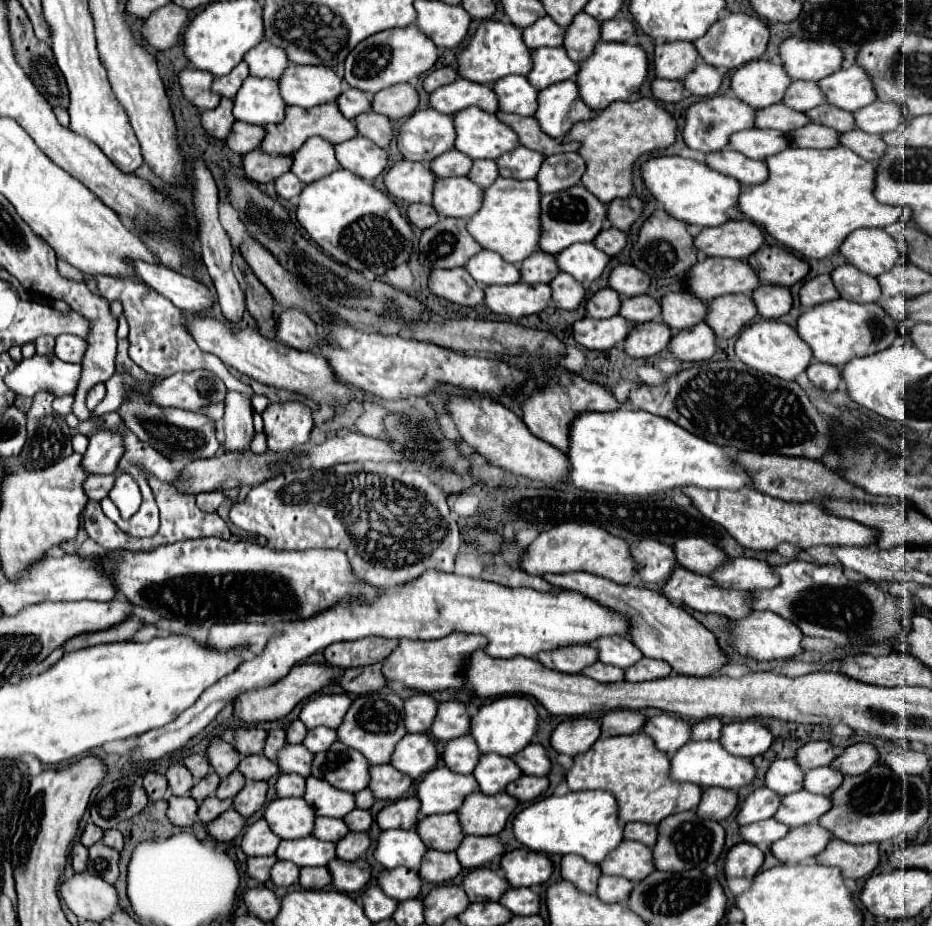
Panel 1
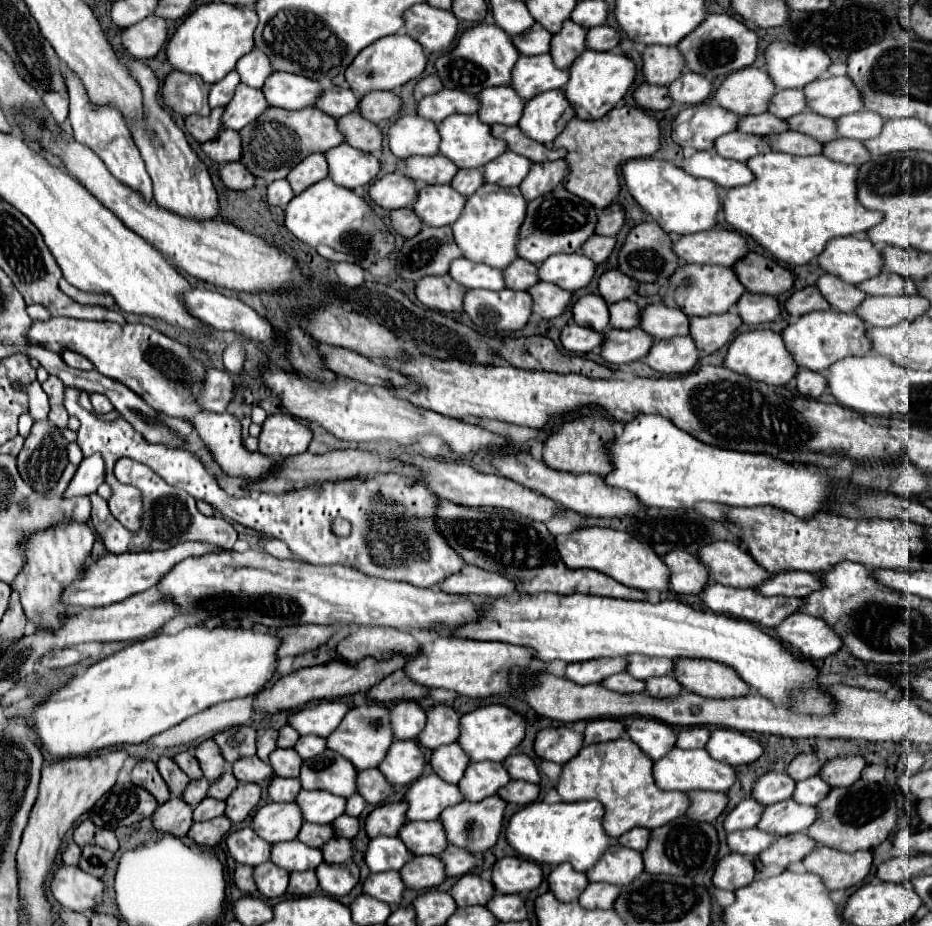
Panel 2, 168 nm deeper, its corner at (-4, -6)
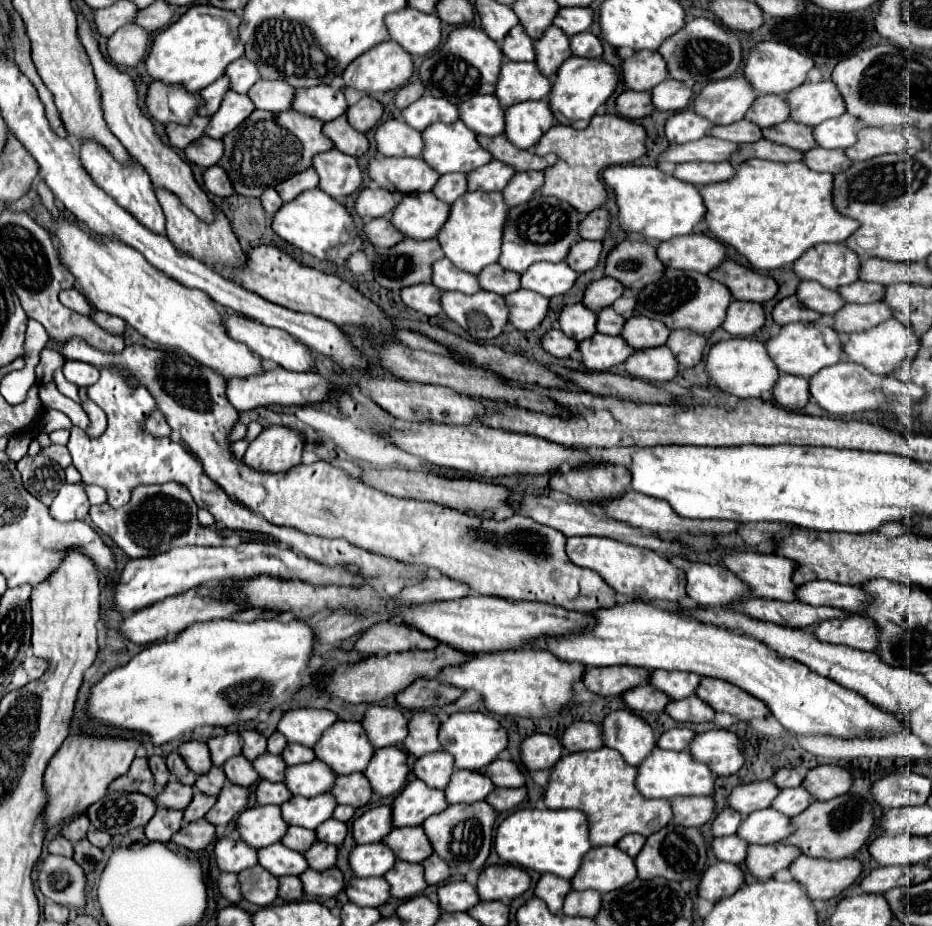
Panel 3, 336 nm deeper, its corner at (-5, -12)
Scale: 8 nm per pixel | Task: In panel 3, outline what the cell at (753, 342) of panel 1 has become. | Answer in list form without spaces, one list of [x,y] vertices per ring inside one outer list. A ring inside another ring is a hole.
[[[748,337],[748,339],[728,339],[712,345],[706,357],[706,371],[710,381],[714,381],[716,387],[720,387],[726,393],[732,393],[740,399],[760,397],[766,391],[772,391],[776,385],[776,379],[780,377],[780,371],[776,371],[776,363],[768,359],[766,343]]]

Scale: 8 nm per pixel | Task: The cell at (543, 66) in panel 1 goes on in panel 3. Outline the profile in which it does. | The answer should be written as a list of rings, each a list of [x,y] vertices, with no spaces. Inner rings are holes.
[[[506,61],[496,83],[496,97],[504,107],[530,101],[546,99],[552,91],[552,81],[546,75],[540,75],[536,63],[514,63]]]

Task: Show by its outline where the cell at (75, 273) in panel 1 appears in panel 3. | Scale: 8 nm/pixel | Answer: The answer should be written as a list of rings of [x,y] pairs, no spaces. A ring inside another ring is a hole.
[[[68,289],[68,291],[62,291],[62,293],[60,293],[60,301],[62,301],[64,305],[68,305],[70,309],[74,309],[74,311],[82,313],[82,315],[90,315],[90,313],[92,313],[90,303],[86,301],[86,297],[84,297],[78,289]]]

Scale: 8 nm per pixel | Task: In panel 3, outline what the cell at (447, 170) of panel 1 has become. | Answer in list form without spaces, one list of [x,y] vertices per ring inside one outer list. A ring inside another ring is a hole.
[[[376,157],[368,165],[368,175],[380,187],[400,193],[432,191],[440,179],[440,173],[420,157]]]

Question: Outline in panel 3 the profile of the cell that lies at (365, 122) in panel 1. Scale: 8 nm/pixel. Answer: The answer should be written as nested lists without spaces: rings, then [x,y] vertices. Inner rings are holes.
[[[344,115],[326,123],[324,135],[334,141],[336,149],[340,149],[342,153],[352,155],[352,157],[360,157],[370,149],[370,141],[366,139],[366,135],[352,129],[348,119],[344,119]]]

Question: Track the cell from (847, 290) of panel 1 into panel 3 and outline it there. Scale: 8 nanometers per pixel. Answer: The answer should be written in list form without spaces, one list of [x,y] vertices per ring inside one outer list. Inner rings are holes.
[[[802,281],[796,295],[806,307],[810,307],[822,315],[834,315],[836,311],[840,311],[842,305],[846,305],[846,301],[840,299],[838,291],[826,289],[816,281]]]

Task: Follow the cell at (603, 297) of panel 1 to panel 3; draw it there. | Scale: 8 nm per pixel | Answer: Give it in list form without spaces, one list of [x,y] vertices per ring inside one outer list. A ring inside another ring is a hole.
[[[584,303],[564,307],[558,321],[560,321],[560,329],[578,343],[590,339],[596,333],[596,313],[584,307]]]

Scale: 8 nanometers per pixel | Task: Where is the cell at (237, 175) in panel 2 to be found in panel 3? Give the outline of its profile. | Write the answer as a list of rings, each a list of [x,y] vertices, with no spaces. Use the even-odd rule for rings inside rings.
[[[218,165],[206,169],[204,185],[206,185],[206,191],[212,191],[212,195],[218,195],[218,197],[234,195],[234,187],[232,187],[226,171],[222,167],[218,167]]]

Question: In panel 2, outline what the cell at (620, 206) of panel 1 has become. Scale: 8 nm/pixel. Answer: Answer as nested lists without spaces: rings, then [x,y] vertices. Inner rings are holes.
[[[613,201],[609,207],[599,211],[597,217],[599,217],[597,219],[597,227],[595,227],[597,235],[611,235],[611,237],[615,237],[617,231],[621,229],[623,221],[625,221],[623,207],[617,201]]]

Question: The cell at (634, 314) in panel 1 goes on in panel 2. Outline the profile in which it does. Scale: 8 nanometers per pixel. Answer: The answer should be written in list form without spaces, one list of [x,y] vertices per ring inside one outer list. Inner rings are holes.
[[[617,301],[609,305],[611,327],[615,329],[633,329],[639,325],[639,307],[633,301]]]

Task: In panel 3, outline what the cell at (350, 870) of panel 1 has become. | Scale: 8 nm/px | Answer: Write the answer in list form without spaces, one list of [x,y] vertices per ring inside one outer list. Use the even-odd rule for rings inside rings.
[[[338,867],[326,869],[326,871],[314,871],[308,869],[300,875],[304,893],[314,895],[314,897],[336,897],[340,891],[344,891],[344,875]]]

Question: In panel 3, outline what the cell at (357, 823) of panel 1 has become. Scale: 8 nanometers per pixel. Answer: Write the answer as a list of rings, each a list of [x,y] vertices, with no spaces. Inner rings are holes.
[[[328,819],[316,829],[316,835],[320,841],[334,843],[334,845],[342,845],[342,841],[346,839],[346,833],[348,833],[346,823],[336,821],[336,819]]]

